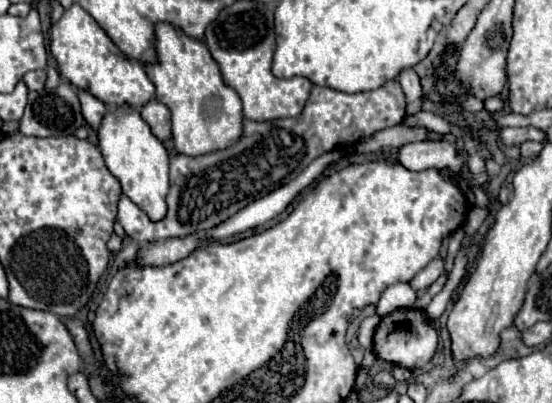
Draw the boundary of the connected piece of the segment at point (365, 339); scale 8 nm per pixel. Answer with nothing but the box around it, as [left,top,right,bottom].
[358,314,380,346]

